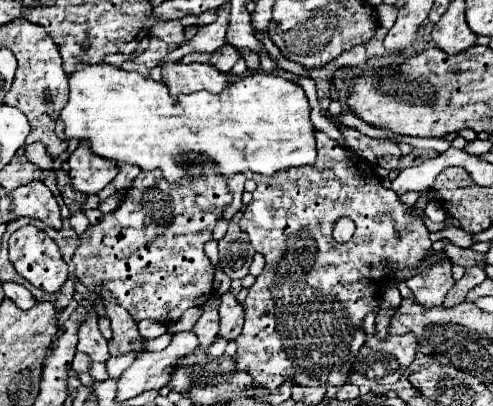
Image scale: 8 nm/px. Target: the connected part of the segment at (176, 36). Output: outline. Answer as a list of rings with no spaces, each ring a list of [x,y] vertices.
[[[168,20],[168,22],[156,22],[156,26],[152,28],[152,36],[164,40],[164,42],[172,42],[172,44],[186,44],[188,38],[184,36],[184,28],[180,20]]]

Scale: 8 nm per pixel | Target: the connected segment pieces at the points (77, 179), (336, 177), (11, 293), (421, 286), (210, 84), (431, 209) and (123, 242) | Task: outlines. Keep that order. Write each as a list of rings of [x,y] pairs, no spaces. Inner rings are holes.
[[[84,140],[70,156],[70,182],[78,192],[98,194],[118,174],[118,164],[108,158],[96,156]]]
[[[316,132],[316,142],[318,142],[318,162],[314,162],[314,166],[298,166],[298,168],[290,168],[290,170],[280,170],[274,176],[260,176],[254,174],[254,182],[256,182],[256,190],[252,192],[252,202],[244,208],[244,216],[240,220],[240,228],[250,236],[250,244],[254,246],[256,252],[260,252],[266,260],[264,272],[256,278],[254,286],[248,290],[244,304],[244,330],[242,334],[236,338],[238,350],[234,354],[234,362],[236,362],[236,370],[238,372],[248,372],[252,376],[252,384],[254,388],[266,388],[266,390],[274,390],[278,388],[282,382],[294,382],[300,386],[344,386],[348,382],[348,372],[350,366],[354,364],[354,358],[358,356],[360,346],[366,342],[366,332],[362,326],[362,320],[368,312],[372,312],[378,306],[380,294],[384,290],[387,282],[394,278],[396,270],[404,270],[404,268],[416,268],[420,266],[420,262],[426,258],[426,254],[432,248],[432,240],[430,240],[430,232],[424,226],[424,222],[420,220],[420,216],[412,216],[406,212],[406,206],[400,204],[398,194],[394,194],[392,190],[384,188],[374,172],[374,166],[366,160],[362,160],[362,156],[356,156],[352,150],[340,146],[336,140],[328,138],[324,132]],[[338,218],[350,218],[356,224],[356,232],[352,236],[352,240],[340,244],[332,238],[332,228],[336,224]]]
[[[6,282],[6,284],[4,284],[4,292],[6,292],[6,296],[8,296],[18,308],[22,308],[22,310],[30,310],[30,308],[36,304],[32,292],[30,292],[28,288],[20,286],[20,284]]]
[[[440,260],[428,272],[418,274],[406,282],[414,292],[416,300],[422,306],[434,308],[442,306],[446,292],[452,288],[452,274],[450,274],[450,260]]]
[[[166,62],[162,64],[162,82],[170,88],[172,96],[194,94],[200,90],[220,94],[228,88],[226,74],[218,72],[212,64]]]
[[[429,201],[424,213],[432,222],[443,222],[446,218],[446,211],[437,201]]]
[[[206,164],[204,172],[204,178],[182,178],[176,184],[166,182],[160,172],[140,172],[120,208],[106,214],[96,226],[90,226],[80,236],[80,246],[74,252],[76,278],[92,292],[100,286],[110,290],[116,302],[130,312],[134,322],[144,318],[156,322],[174,322],[188,308],[208,302],[212,298],[214,266],[204,254],[204,244],[212,240],[216,220],[232,202],[232,194],[214,164]]]

